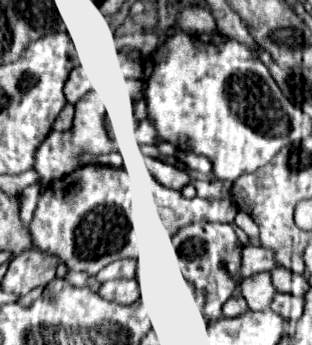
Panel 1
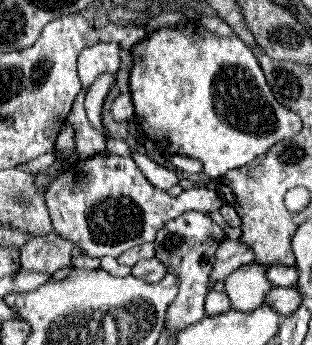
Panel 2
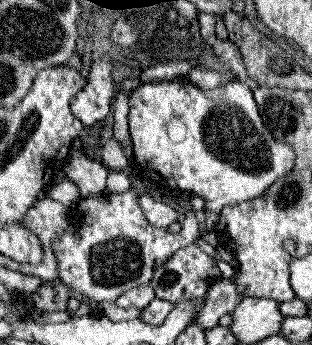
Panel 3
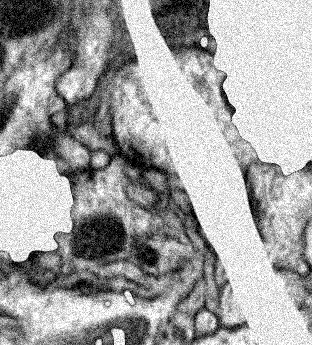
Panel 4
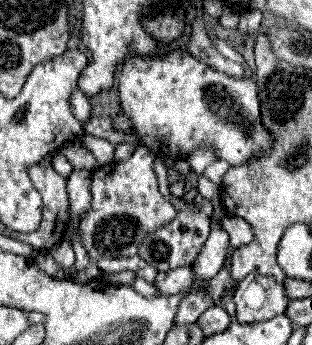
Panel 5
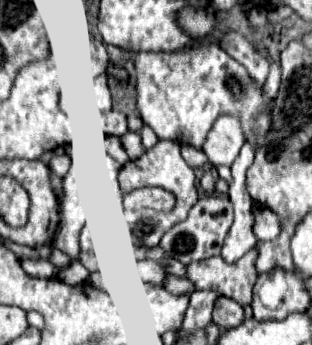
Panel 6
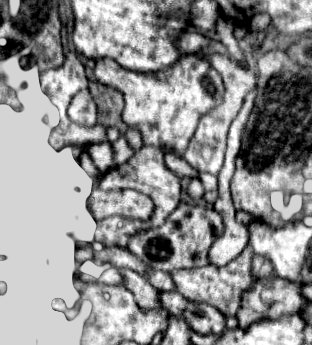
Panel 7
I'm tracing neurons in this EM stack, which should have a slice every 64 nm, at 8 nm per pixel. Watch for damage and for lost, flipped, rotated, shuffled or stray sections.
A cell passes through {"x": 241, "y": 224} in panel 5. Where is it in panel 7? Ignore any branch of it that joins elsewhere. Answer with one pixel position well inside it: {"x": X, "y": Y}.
{"x": 305, "y": 252}

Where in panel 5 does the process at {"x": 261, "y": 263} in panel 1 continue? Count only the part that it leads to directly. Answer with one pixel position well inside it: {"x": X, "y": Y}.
{"x": 191, "y": 307}

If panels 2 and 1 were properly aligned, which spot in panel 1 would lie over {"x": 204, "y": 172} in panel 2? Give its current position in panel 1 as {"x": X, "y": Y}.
{"x": 219, "y": 173}

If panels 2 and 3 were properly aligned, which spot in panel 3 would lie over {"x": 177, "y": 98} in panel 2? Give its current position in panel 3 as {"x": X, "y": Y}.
{"x": 169, "y": 138}

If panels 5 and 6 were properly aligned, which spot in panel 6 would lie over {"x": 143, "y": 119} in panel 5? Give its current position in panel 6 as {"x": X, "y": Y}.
{"x": 163, "y": 111}

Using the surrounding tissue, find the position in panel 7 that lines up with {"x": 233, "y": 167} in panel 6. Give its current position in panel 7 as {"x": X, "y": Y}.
{"x": 216, "y": 177}

